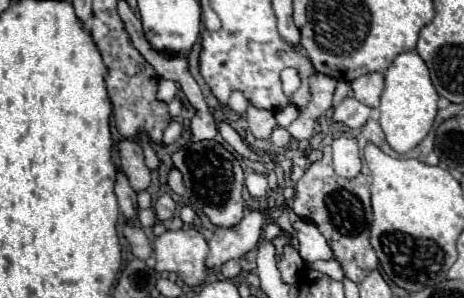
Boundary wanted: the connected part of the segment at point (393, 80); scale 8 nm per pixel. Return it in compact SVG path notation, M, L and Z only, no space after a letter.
M416 50L400 54L392 66L386 70L386 86L380 102L380 124L386 134L388 144L398 152L410 152L416 148L430 132L438 112L438 92L432 86L428 66Z

